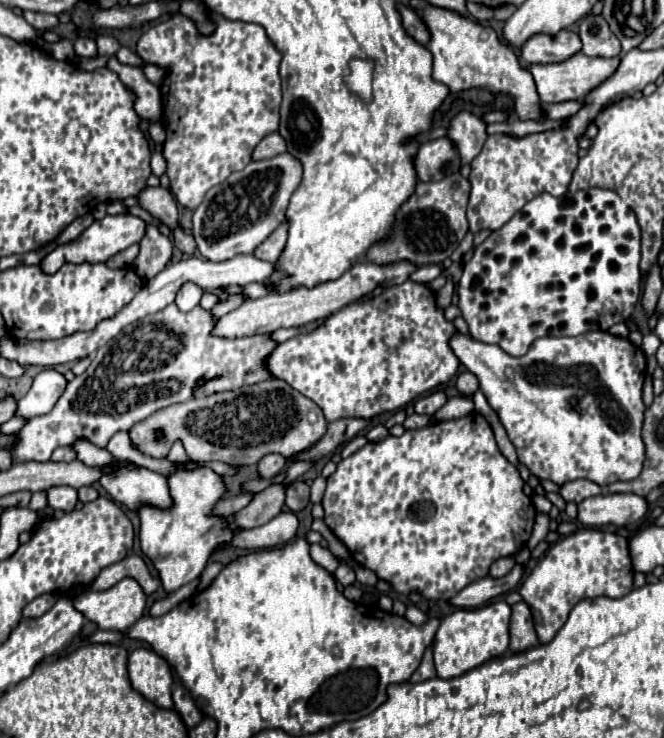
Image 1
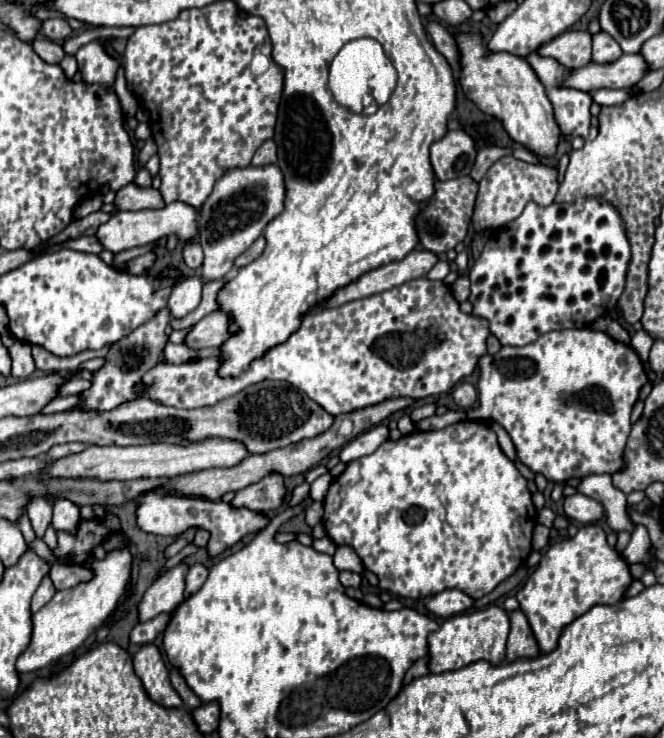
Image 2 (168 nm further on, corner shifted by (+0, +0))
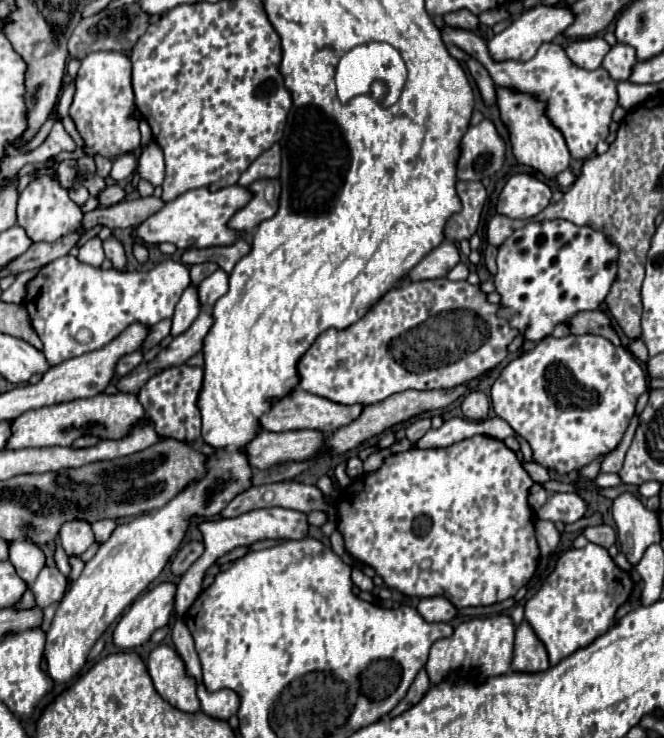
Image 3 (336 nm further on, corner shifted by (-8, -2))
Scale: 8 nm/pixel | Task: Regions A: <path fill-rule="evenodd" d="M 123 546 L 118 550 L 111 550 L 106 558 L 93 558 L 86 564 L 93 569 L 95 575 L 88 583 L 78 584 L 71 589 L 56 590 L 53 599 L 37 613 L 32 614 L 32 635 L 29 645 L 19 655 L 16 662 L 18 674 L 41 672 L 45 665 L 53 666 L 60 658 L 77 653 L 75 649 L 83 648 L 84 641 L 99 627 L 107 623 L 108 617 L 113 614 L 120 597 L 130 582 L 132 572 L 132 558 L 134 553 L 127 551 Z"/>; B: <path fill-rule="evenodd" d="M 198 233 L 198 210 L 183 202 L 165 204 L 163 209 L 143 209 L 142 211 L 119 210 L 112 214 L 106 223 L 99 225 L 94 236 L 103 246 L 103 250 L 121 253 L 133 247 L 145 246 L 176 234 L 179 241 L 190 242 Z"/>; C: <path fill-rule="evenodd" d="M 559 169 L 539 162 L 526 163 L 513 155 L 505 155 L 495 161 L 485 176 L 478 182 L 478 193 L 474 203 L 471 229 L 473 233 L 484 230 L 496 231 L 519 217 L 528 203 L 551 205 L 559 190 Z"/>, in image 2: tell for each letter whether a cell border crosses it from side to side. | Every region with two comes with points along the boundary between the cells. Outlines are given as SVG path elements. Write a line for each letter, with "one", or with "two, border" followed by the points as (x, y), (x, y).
A: one
B: one
C: one

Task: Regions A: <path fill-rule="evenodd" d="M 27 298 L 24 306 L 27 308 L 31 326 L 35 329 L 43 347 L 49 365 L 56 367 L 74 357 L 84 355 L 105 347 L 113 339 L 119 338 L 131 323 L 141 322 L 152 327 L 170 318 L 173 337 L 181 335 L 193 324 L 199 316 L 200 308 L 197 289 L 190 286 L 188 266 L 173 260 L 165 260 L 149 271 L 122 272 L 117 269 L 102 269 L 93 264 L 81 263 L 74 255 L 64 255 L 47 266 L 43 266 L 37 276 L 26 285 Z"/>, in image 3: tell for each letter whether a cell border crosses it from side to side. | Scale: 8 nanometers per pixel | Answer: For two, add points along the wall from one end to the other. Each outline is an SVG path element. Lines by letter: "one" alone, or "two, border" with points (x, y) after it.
A: two, border (190, 286), (178, 298), (170, 317)

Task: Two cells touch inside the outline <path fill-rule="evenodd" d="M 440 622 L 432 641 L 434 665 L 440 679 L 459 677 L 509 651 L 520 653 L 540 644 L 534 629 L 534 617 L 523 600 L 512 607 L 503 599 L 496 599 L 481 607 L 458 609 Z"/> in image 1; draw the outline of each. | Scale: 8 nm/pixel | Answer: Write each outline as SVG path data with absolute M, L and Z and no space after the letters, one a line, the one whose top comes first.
M503 599L473 609L458 609L440 622L432 641L434 665L440 679L459 677L483 663L508 654L512 607Z
M523 600L512 606L509 634L509 651L512 653L520 653L540 644L534 629L534 617Z

